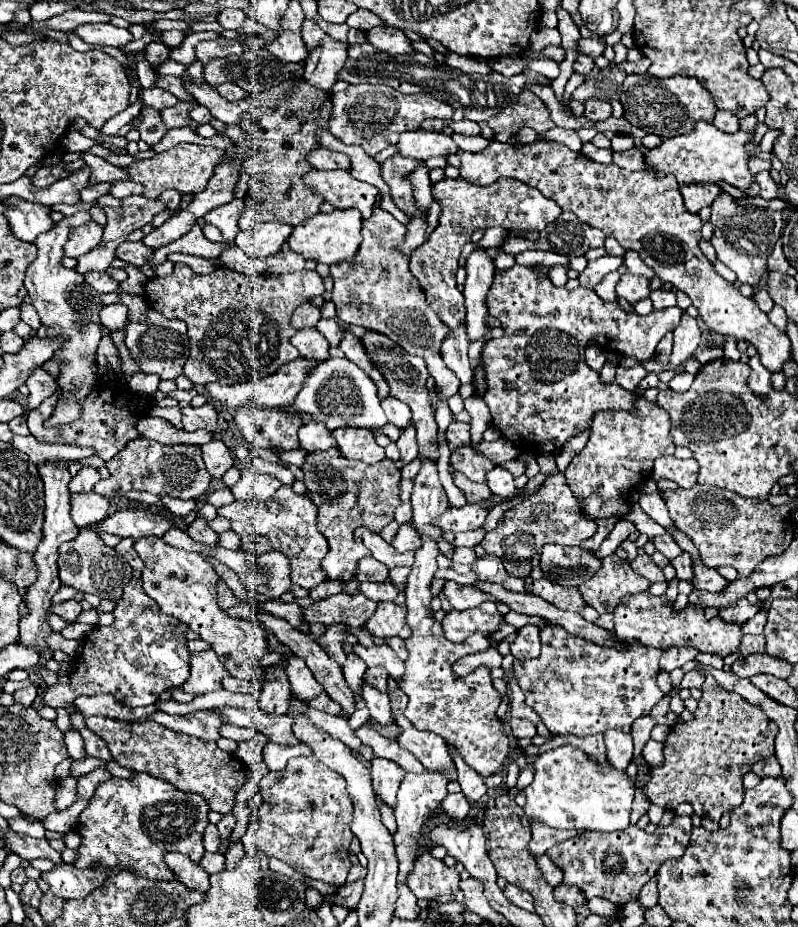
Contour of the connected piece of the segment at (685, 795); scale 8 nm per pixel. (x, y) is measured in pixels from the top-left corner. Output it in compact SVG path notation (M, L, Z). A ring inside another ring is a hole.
M707 673L695 719L671 727L663 749L665 763L651 769L651 781L643 791L653 805L667 811L673 811L679 803L691 803L699 817L719 821L725 811L733 811L743 803L741 779L757 761L773 755L775 735L777 725L757 705L721 689Z

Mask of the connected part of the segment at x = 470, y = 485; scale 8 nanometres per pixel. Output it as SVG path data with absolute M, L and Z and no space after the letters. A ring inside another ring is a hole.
M451 469L451 475L453 475L453 483L463 491L467 503L477 503L477 501L483 501L483 499L491 497L491 491L485 483L473 483L473 481L465 479L465 475L459 475L453 469Z

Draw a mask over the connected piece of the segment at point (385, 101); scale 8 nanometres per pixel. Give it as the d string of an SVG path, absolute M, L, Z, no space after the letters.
M349 85L345 91L335 93L333 97L333 115L329 121L329 131L343 141L345 145L359 145L367 155L375 157L389 145L397 145L397 139L403 131L419 129L423 119L443 119L451 123L453 107L445 101L435 101L433 95L415 93L405 95L387 85Z

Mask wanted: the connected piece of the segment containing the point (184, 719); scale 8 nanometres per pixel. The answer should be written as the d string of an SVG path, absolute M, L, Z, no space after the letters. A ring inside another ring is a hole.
M155 711L153 721L173 731L199 737L203 741L217 741L219 727L223 725L221 717L215 715L213 711L197 711L197 713L187 713L187 715L169 715L163 711Z

